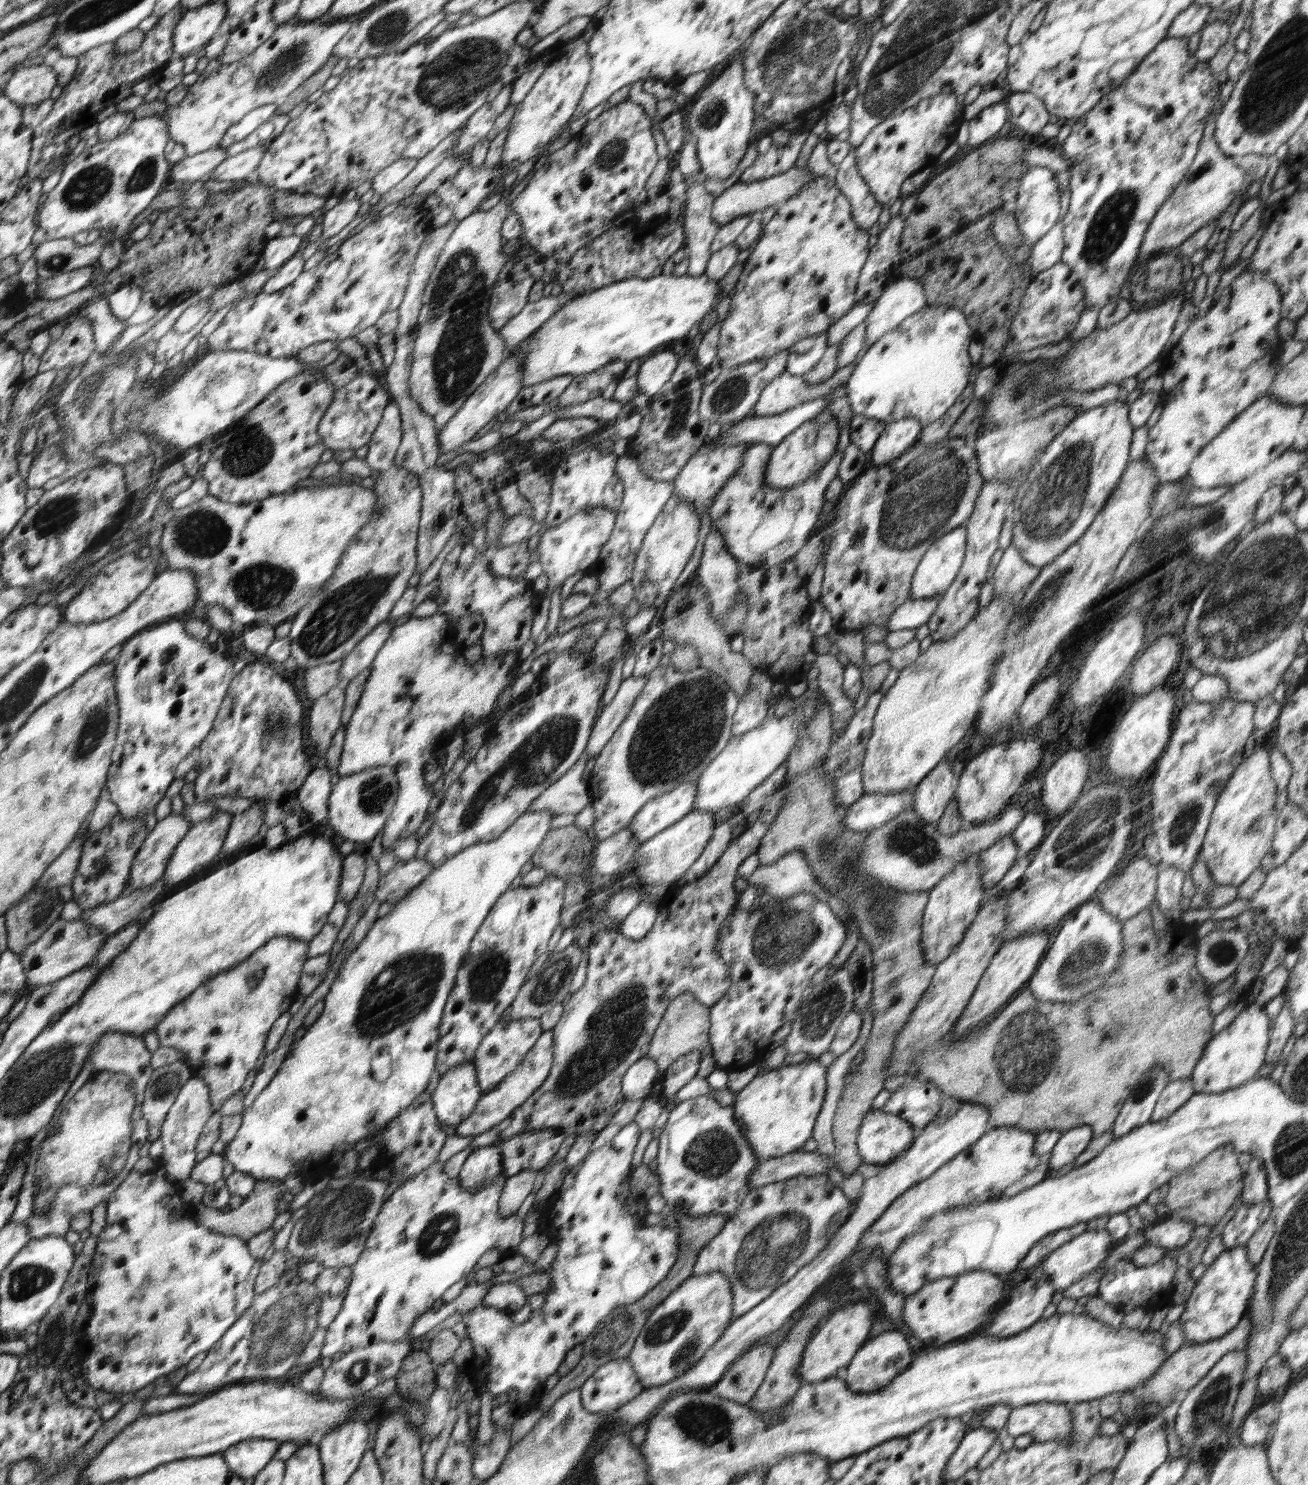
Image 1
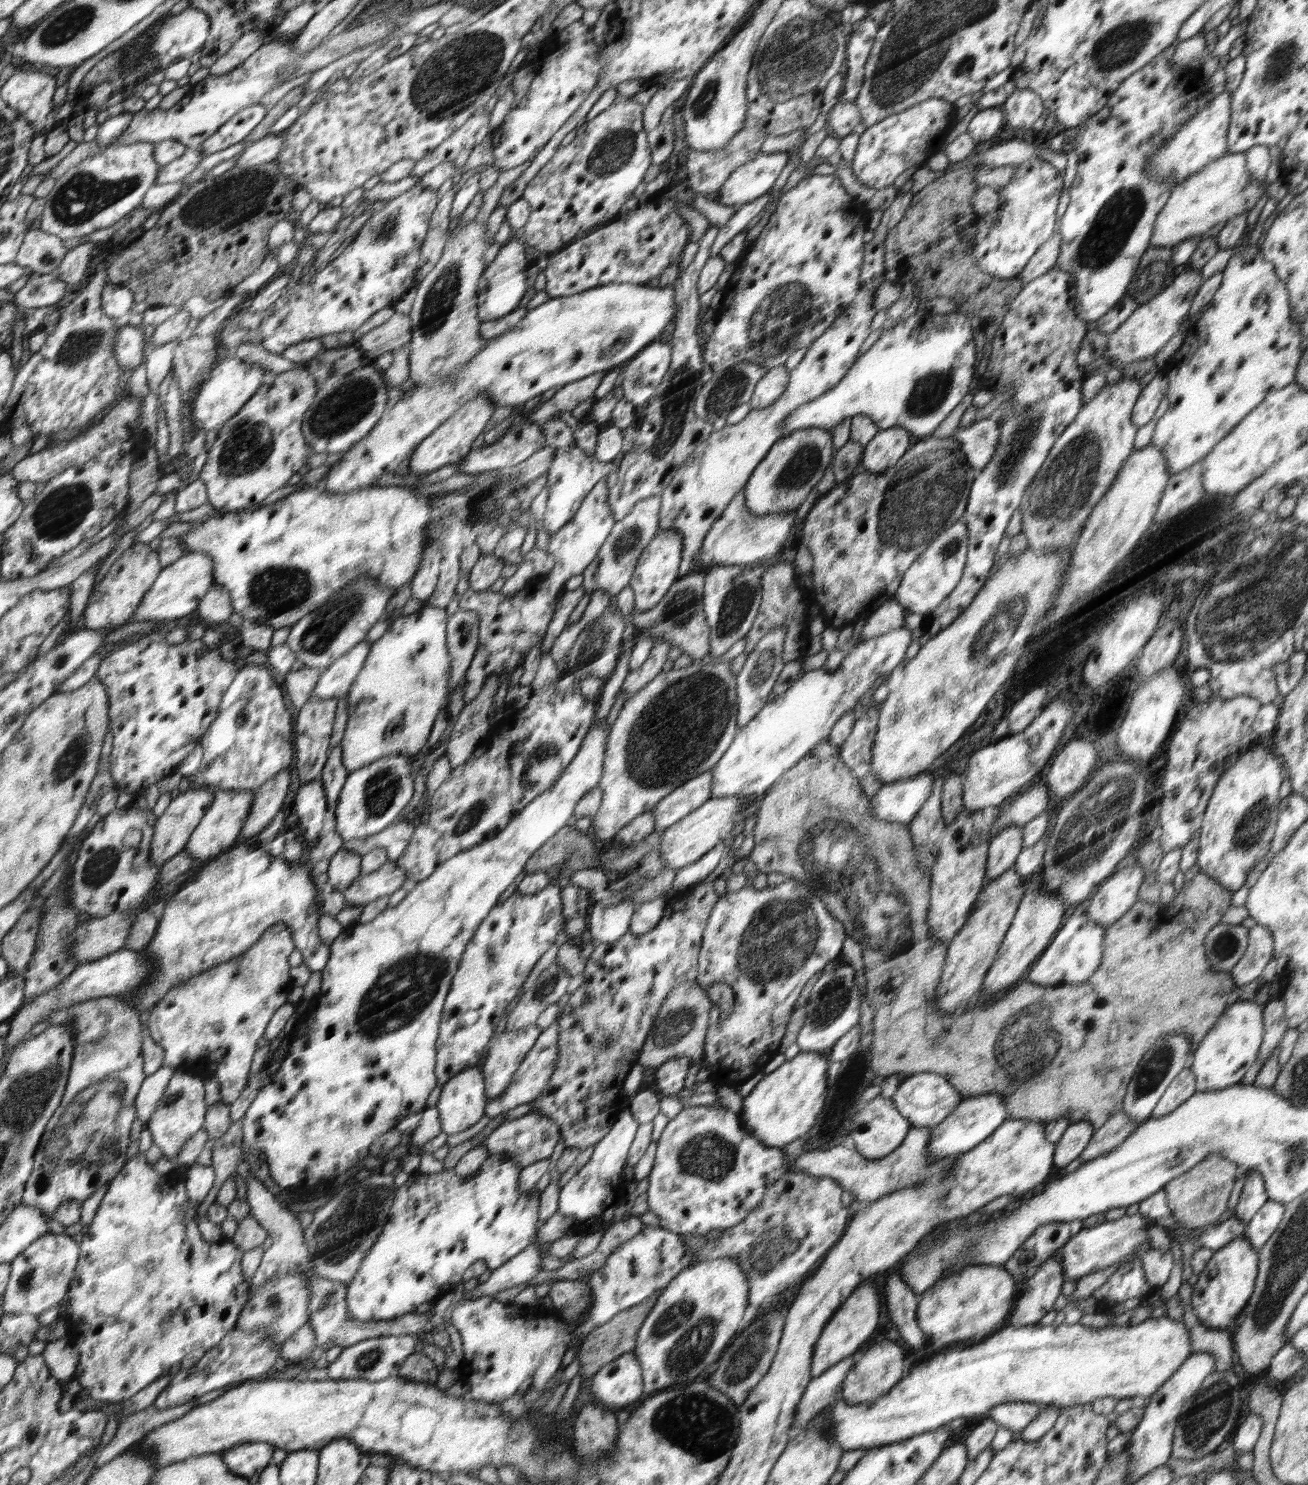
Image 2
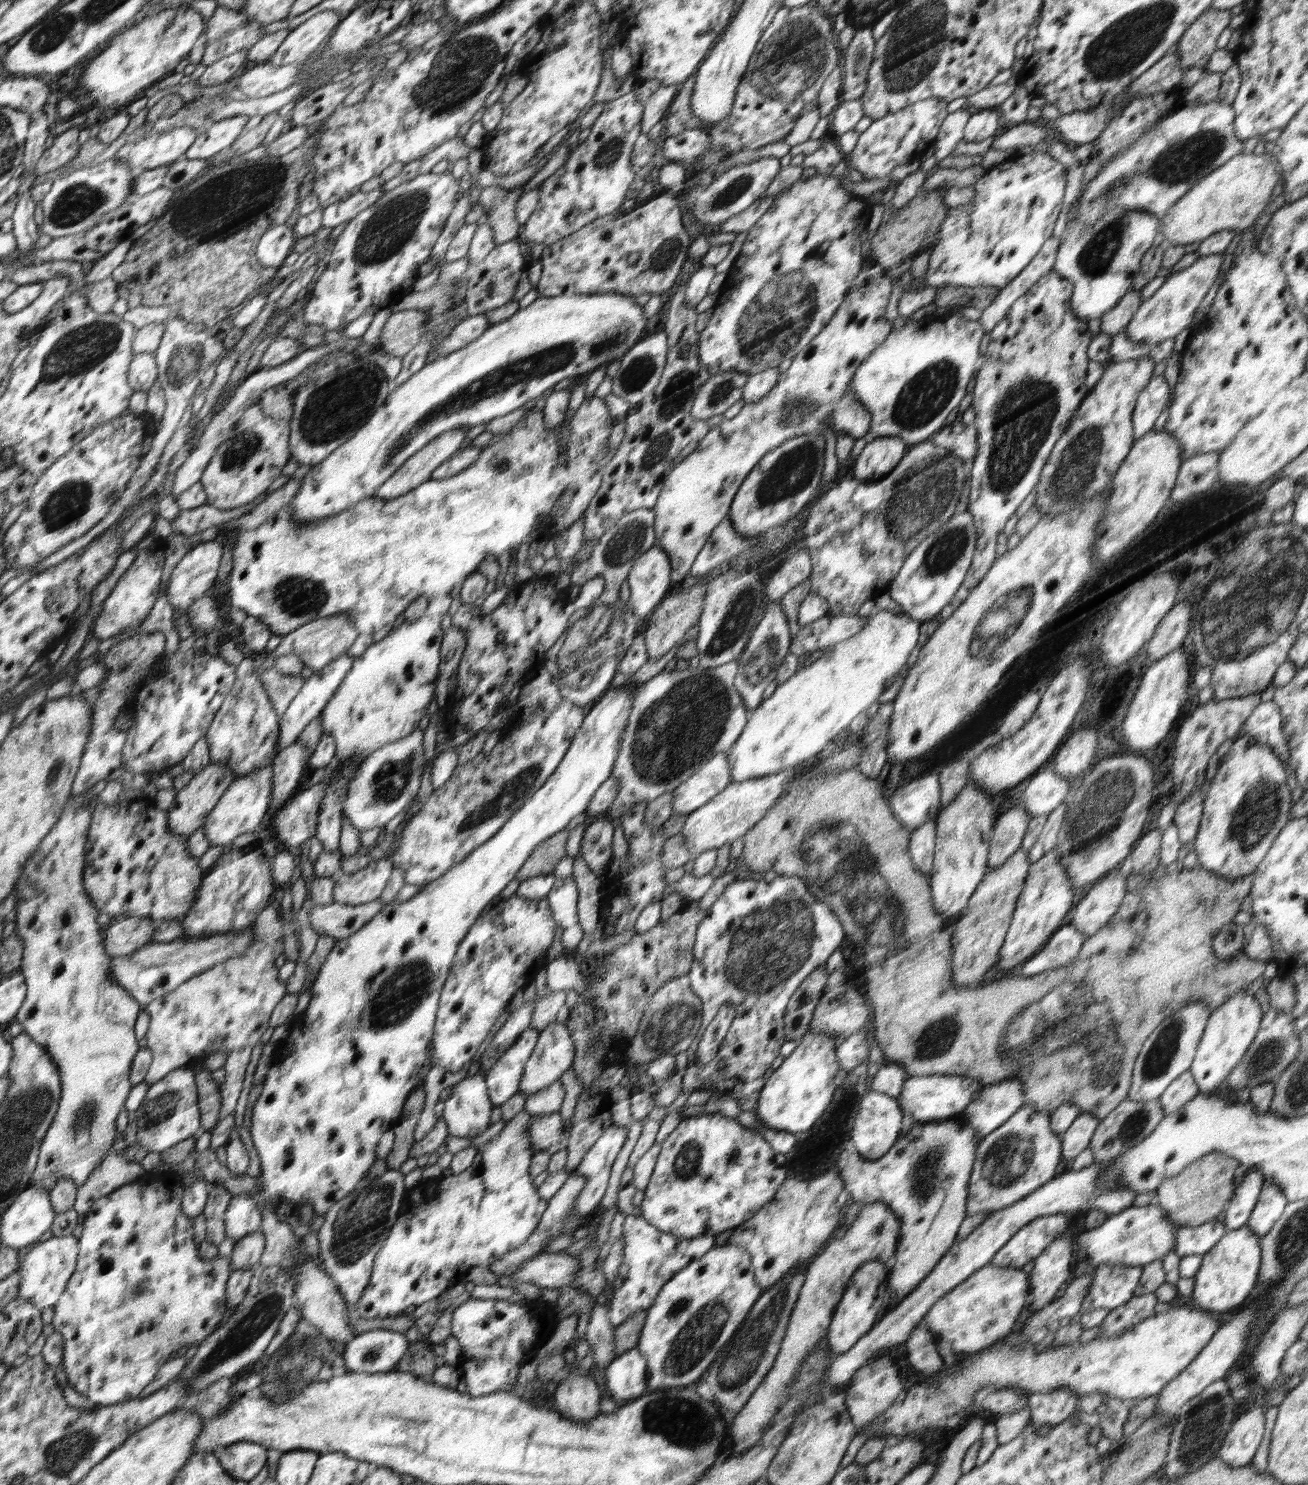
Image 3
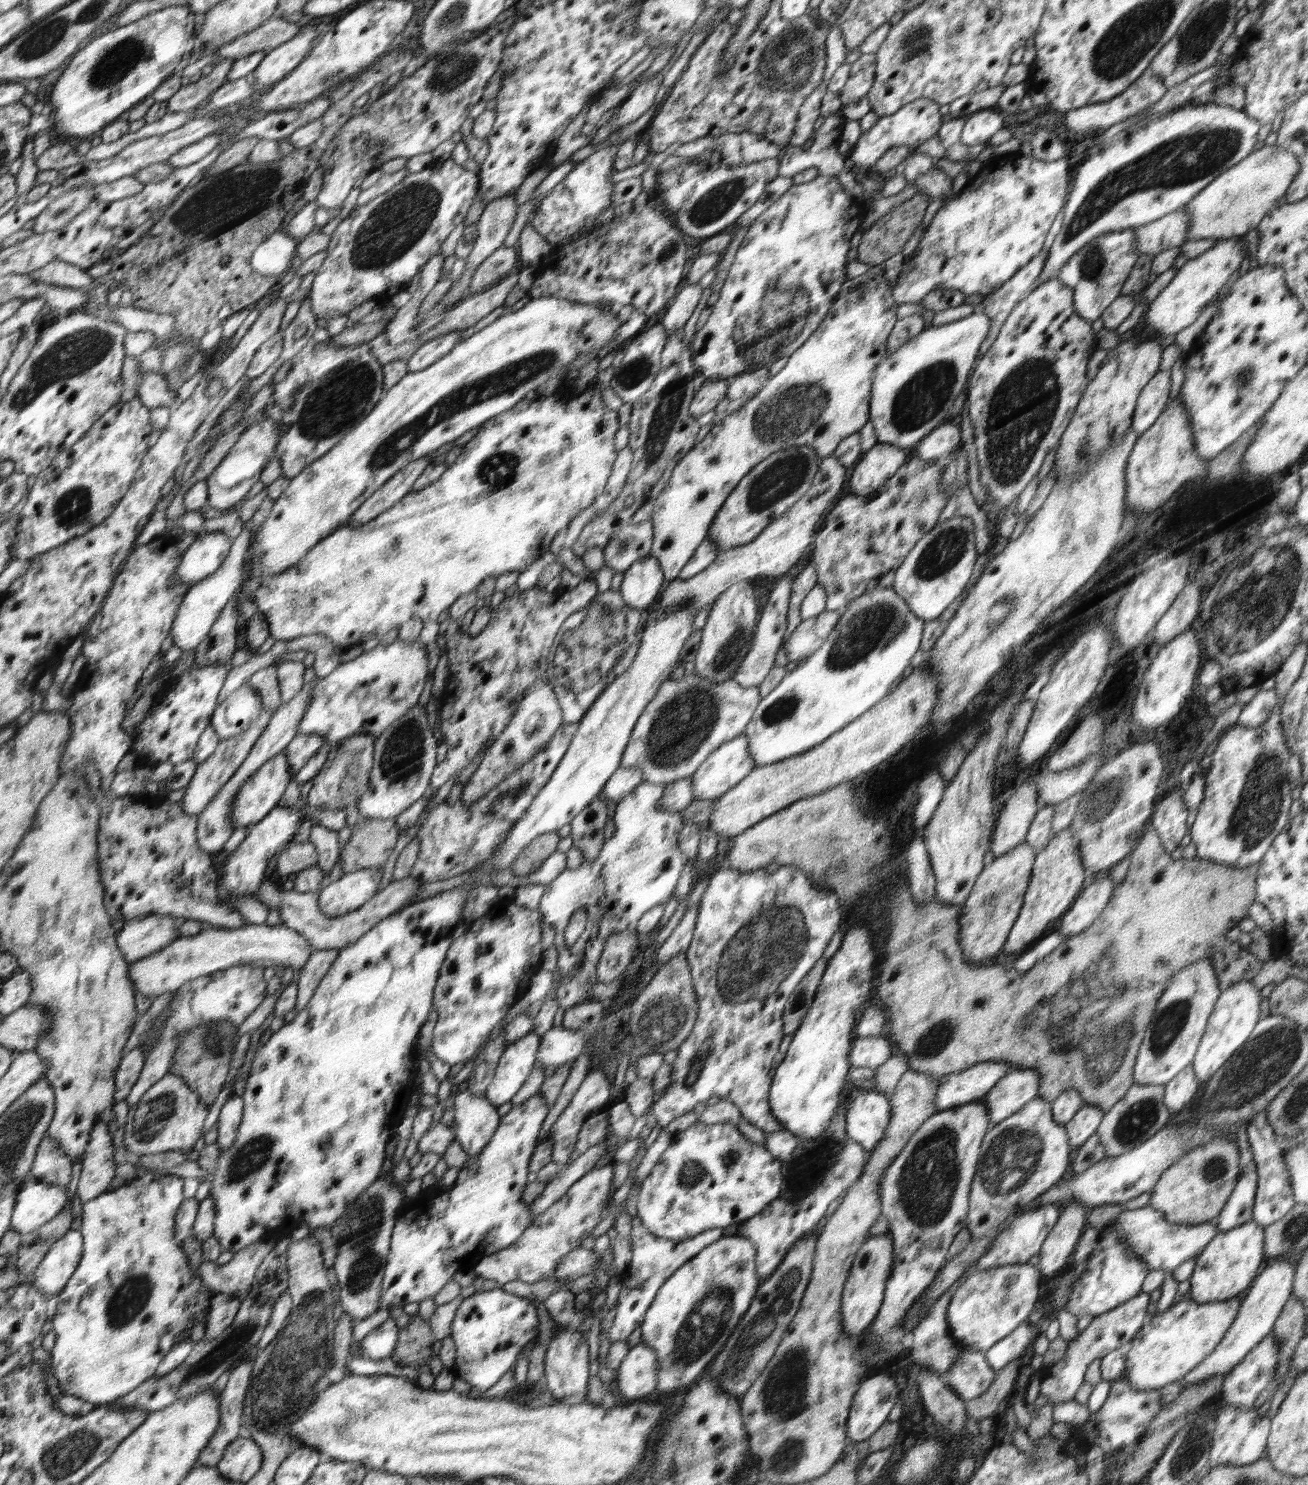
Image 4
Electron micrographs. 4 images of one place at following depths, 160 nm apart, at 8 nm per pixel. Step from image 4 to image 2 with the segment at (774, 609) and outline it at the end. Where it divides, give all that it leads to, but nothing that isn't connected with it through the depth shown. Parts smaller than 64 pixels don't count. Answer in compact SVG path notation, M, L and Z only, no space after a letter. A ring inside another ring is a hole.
M776 627L772 631L768 631L753 648L753 652L749 654L748 659L735 677L738 705L737 724L741 727L746 726L768 702L772 686L785 664L782 656L786 631L784 627Z

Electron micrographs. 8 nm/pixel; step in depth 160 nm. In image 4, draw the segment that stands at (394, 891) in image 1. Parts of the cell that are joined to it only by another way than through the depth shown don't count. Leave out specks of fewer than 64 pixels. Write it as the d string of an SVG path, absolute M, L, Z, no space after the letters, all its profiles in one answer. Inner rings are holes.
M366 868L346 874L318 893L318 908L328 917L344 916L377 894L384 869Z

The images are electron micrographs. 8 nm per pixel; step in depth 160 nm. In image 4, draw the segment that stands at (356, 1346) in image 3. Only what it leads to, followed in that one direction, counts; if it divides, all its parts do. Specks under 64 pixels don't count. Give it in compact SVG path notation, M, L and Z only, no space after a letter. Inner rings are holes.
M392 1317L385 1320L370 1334L360 1341L362 1358L368 1360L386 1360L394 1354L396 1342L398 1342L399 1329Z

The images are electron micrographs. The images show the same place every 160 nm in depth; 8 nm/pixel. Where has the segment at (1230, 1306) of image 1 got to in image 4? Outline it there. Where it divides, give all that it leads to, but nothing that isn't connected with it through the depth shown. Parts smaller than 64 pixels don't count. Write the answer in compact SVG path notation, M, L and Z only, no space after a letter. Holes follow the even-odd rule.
M1253 1220L1223 1233L1218 1233L1196 1257L1190 1283L1190 1300L1211 1303L1238 1297L1246 1292L1257 1277L1264 1260L1264 1227Z

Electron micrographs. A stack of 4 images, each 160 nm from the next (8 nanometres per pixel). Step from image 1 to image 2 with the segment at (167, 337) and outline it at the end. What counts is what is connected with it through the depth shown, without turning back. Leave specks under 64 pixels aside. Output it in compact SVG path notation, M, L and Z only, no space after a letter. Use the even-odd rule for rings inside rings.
M178 339L172 342L152 347L152 351L145 358L148 376L148 387L152 394L158 394L159 387L171 370L171 358L175 351Z

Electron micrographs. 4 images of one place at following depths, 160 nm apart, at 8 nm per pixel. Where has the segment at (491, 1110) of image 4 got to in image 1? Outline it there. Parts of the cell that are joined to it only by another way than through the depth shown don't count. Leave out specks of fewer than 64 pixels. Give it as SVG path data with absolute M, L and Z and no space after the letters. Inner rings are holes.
M462 1062L445 1072L433 1094L433 1107L443 1123L453 1131L476 1110L482 1096L477 1068L472 1062Z

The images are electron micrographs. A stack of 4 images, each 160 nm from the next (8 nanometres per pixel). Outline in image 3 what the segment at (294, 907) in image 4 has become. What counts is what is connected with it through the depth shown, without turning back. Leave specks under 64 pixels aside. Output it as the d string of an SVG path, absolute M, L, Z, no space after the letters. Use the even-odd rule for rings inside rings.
M380 898L360 905L340 903L328 906L313 905L310 910L310 926L320 937L332 937L336 942L349 938L382 910Z

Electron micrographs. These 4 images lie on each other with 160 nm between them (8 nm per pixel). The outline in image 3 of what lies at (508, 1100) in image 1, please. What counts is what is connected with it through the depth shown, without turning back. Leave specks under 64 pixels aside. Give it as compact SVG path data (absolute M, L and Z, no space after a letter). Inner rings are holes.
M554 1020L540 1031L519 1084L520 1093L537 1093L571 1068L575 1057L574 1041L564 1022Z

